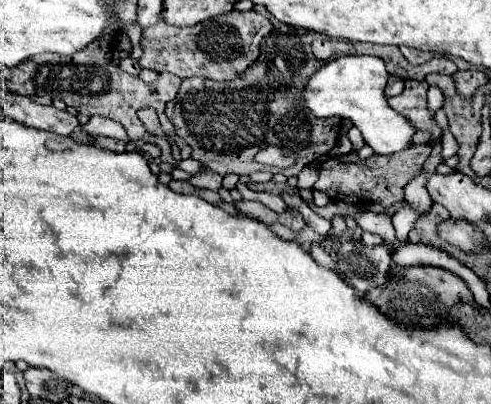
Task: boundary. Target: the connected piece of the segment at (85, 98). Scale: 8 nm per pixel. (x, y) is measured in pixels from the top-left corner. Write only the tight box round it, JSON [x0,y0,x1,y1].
[31,39,191,159]

